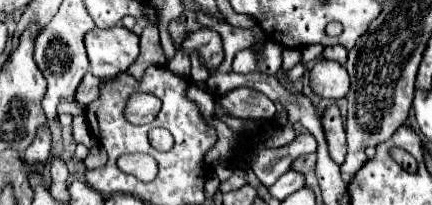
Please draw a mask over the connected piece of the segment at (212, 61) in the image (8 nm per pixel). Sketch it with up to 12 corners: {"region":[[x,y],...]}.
{"region":[[199,30],[185,38],[187,52],[199,50],[215,70],[223,60],[221,36],[215,30]]}

